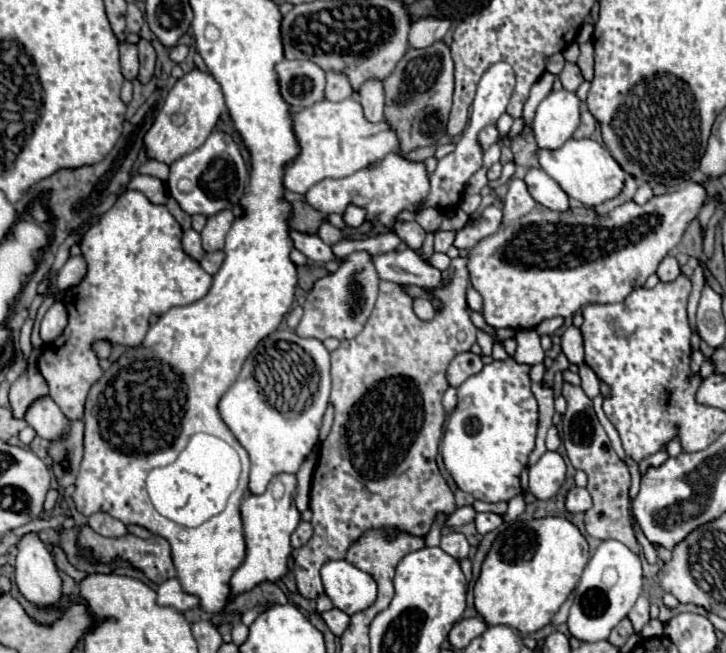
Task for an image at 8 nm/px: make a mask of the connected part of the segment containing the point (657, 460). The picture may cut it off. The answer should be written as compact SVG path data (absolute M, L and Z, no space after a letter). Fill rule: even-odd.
M660 450L656 454L653 454L649 459L645 459L641 462L640 471L641 475L644 475L648 467L659 467L669 458L669 455L666 450Z

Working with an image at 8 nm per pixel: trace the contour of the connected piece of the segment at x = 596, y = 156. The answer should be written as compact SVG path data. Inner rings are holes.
M569 139L559 151L539 151L539 163L541 169L551 175L569 197L575 197L577 201L589 207L615 199L625 187L627 173L607 151L607 147L599 145L593 139Z

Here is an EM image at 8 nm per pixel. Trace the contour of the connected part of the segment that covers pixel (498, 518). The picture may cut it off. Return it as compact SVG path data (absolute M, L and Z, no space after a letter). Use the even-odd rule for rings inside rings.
M477 513L477 517L475 517L475 525L481 535L497 529L501 523L503 523L503 515L499 515L499 513Z

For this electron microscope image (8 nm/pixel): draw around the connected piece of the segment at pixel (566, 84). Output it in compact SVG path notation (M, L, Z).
M565 63L565 69L561 71L559 81L563 83L563 89L573 91L573 93L575 93L575 91L577 91L577 87L583 83L583 77L581 77L579 67L577 67L577 65L573 65L573 63Z

